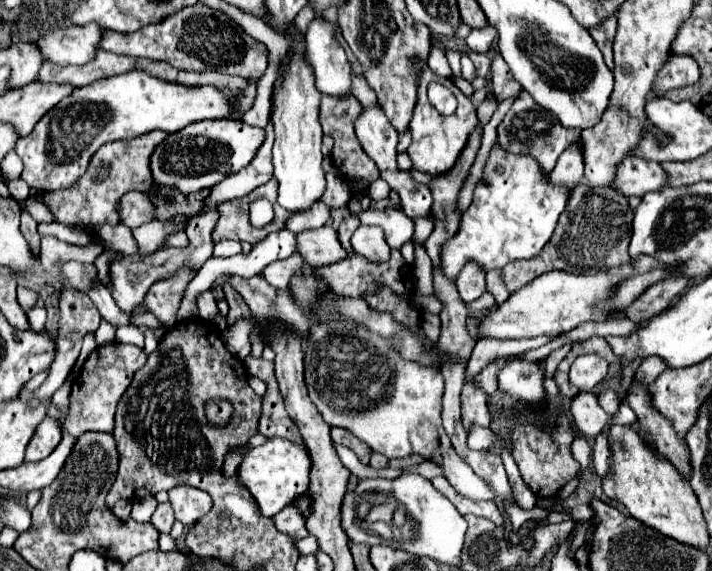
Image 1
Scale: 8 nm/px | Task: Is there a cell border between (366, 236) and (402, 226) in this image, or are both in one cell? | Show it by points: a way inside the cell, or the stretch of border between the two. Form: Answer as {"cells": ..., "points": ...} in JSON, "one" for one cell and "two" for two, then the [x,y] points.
{"cells":"two","points":[[359,224],[381,227],[384,230],[386,243],[388,243],[388,245],[391,247],[391,250]]}

